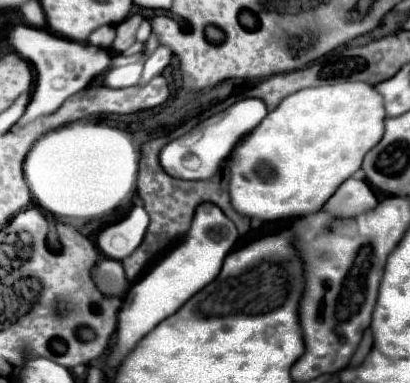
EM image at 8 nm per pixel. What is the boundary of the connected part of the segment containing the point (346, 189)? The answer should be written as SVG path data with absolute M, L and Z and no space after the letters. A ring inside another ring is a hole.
M348 178L336 194L326 202L326 210L332 212L336 218L352 218L364 210L370 210L378 204L376 196L372 194L366 180Z

